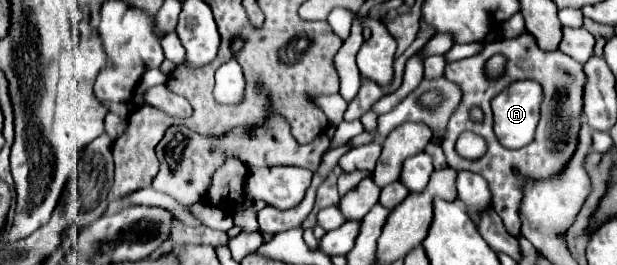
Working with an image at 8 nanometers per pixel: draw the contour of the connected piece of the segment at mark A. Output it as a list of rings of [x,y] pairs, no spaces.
[[[518,80],[512,82],[506,90],[502,90],[492,100],[492,112],[494,112],[494,132],[500,138],[500,144],[504,148],[522,148],[534,138],[534,130],[540,122],[540,106],[544,100],[544,90],[534,80]]]

